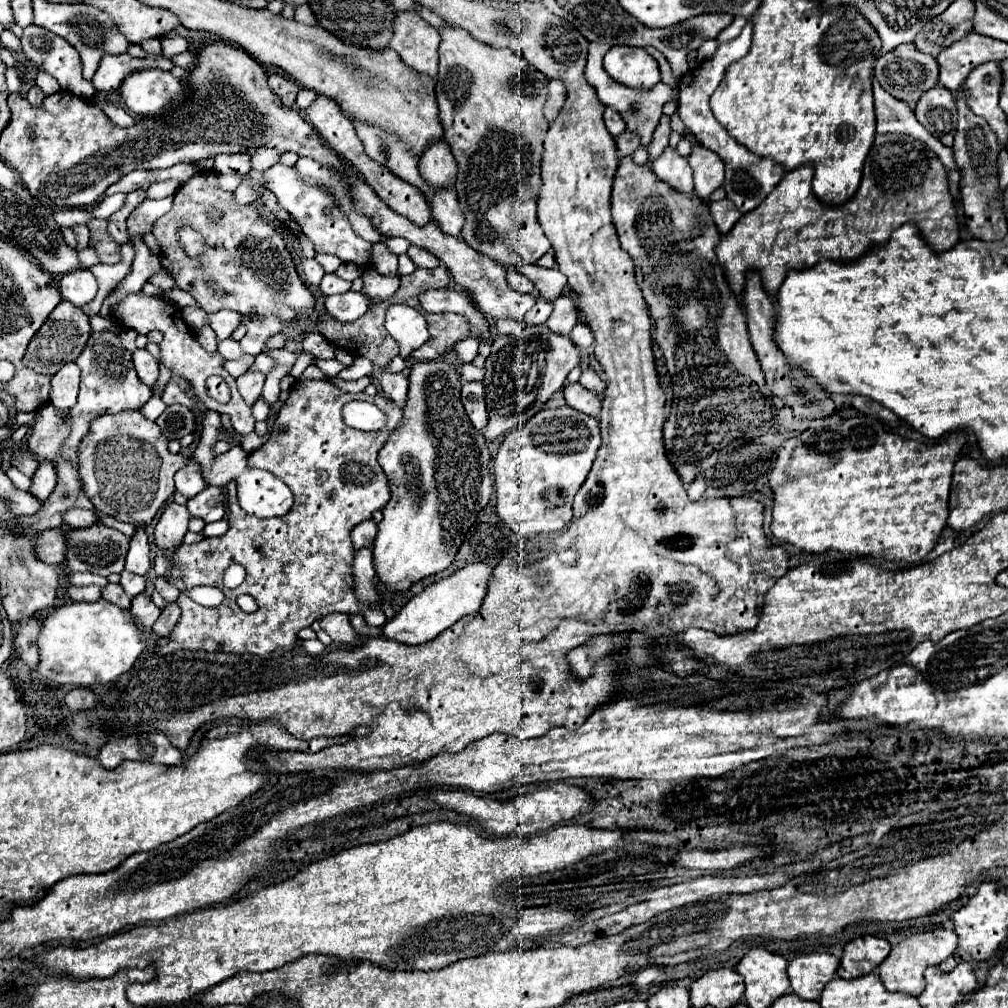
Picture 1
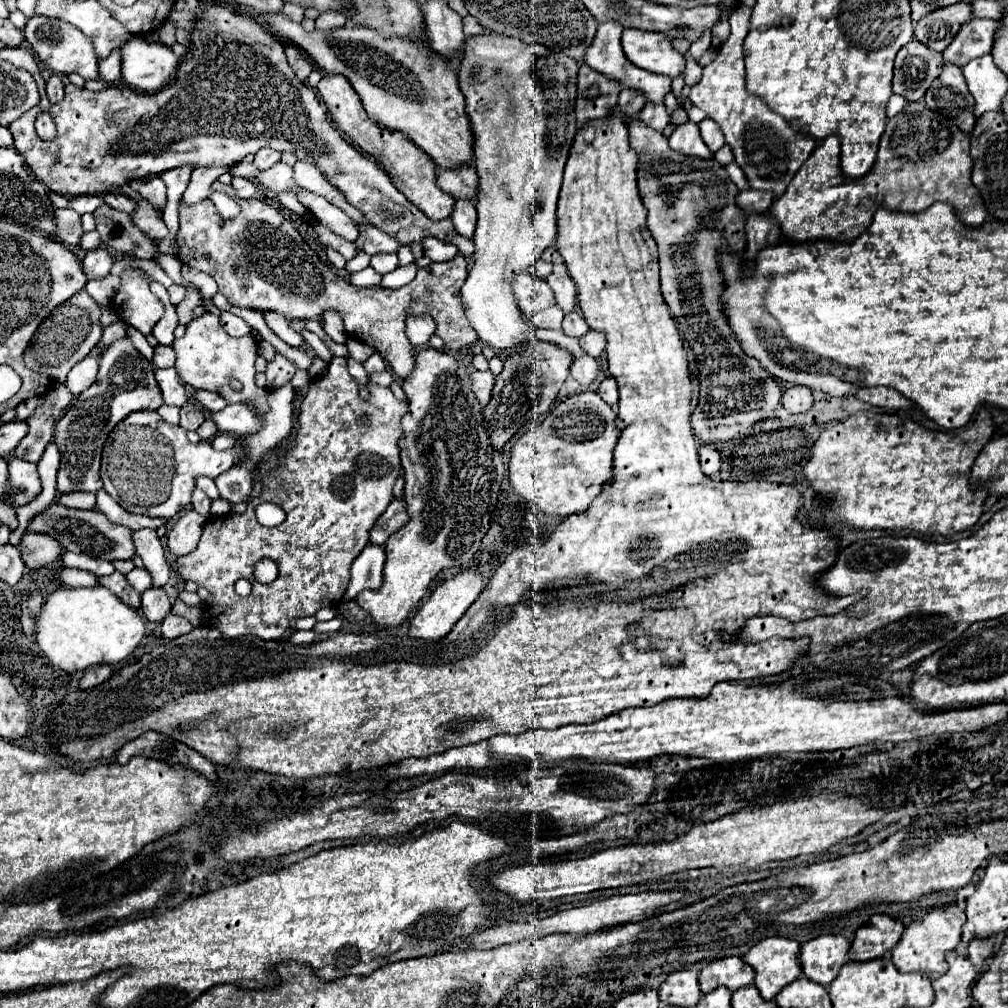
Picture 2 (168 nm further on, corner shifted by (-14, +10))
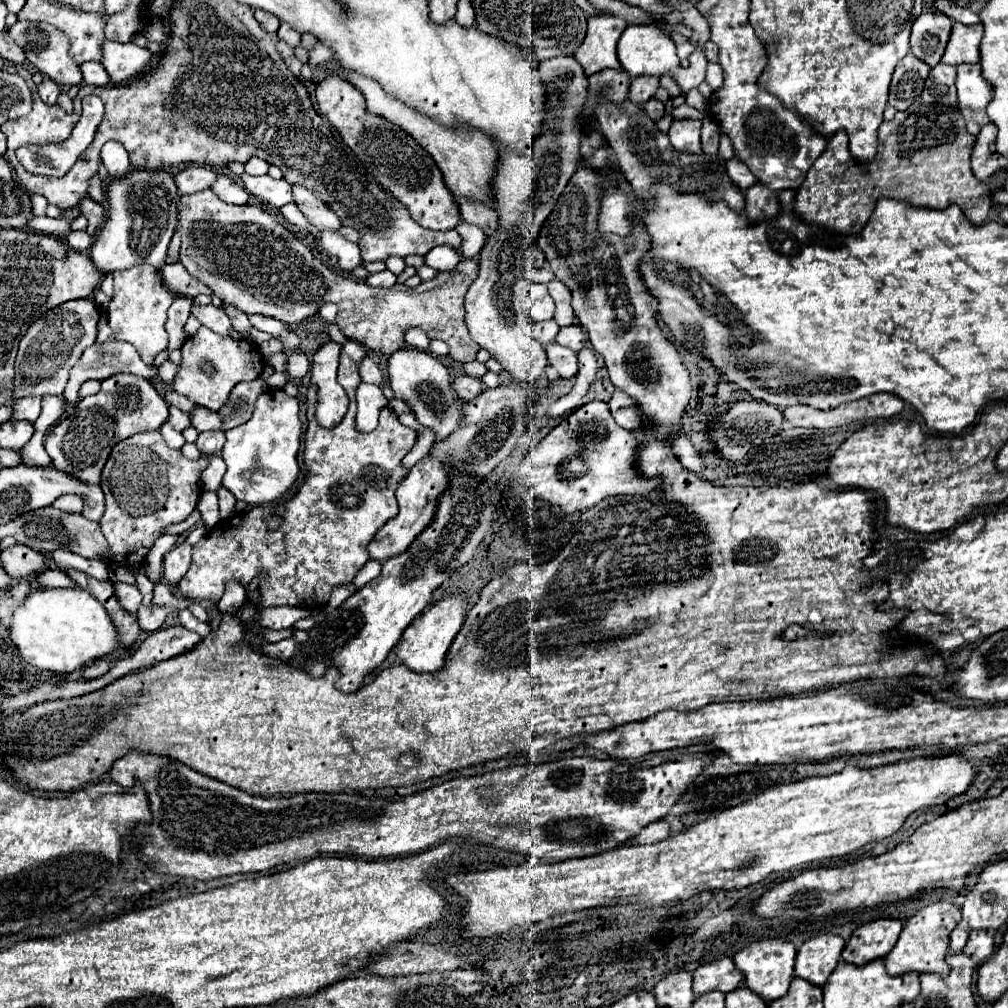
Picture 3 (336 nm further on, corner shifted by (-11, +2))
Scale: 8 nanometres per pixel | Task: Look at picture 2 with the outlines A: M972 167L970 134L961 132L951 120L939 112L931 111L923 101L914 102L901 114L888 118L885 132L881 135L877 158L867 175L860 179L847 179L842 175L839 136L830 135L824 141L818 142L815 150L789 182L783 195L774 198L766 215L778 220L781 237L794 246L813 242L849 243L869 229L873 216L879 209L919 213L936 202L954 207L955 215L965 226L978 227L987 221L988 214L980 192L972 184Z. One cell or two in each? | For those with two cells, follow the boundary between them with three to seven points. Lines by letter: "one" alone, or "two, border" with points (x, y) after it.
A: one

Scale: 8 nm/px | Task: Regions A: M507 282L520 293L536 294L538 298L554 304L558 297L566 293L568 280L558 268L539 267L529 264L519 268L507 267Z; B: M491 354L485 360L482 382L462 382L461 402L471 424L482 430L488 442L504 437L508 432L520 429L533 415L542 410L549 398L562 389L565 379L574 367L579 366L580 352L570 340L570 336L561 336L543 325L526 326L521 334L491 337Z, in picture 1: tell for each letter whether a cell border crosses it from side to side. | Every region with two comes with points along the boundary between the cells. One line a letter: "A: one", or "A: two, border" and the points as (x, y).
A: two, border (517, 268), (531, 281), (536, 293)
B: two, border (482, 382), (487, 411), (487, 420), (482, 429)

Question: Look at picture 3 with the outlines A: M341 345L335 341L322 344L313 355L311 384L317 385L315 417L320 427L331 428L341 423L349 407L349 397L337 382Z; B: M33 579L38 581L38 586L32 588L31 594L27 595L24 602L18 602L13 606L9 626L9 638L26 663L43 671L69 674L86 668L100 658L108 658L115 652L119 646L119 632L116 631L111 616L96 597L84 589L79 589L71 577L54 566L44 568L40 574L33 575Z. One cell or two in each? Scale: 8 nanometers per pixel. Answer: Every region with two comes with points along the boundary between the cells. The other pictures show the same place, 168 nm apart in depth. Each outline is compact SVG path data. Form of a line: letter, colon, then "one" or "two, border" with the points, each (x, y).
A: one
B: two, border (37, 586), (50, 588), (76, 587)

